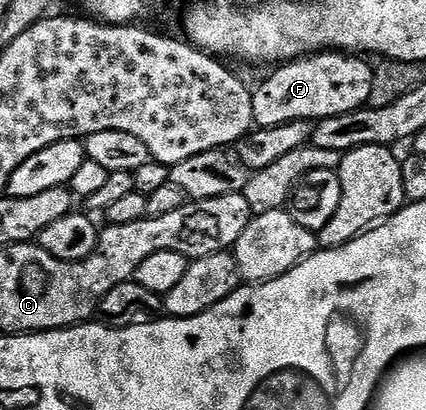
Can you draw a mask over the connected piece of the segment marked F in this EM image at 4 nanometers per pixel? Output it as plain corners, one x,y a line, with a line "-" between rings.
325,51
311,53
301,59
292,59
276,66
275,71
263,84
252,90
254,126
256,128
285,125
293,121
318,121
325,117
341,117
341,113
353,113
357,109
368,106
373,93
373,77
375,72
372,64
367,64
366,58
355,53
340,53

